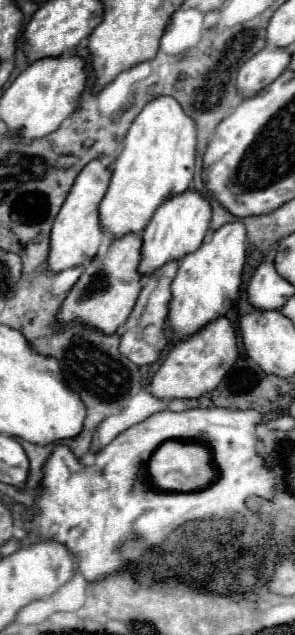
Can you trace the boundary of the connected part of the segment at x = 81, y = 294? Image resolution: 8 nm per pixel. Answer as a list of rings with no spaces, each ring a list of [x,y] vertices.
[[[128,233],[122,237],[116,237],[108,253],[104,257],[94,257],[90,265],[84,269],[82,277],[72,287],[70,295],[66,297],[58,319],[62,323],[74,323],[84,321],[90,325],[96,325],[96,329],[104,333],[116,333],[128,319],[130,311],[134,309],[136,297],[142,289],[142,273],[138,271],[142,259],[142,235],[140,233]]]

